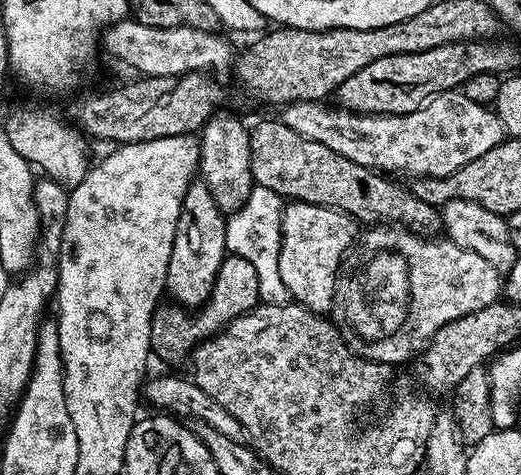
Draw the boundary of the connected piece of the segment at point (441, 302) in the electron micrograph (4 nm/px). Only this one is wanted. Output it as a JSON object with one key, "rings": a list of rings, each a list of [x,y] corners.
{"rings":[[[387,224],[375,225],[366,228],[358,236],[351,252],[348,254],[347,260],[344,262],[343,269],[357,269],[359,267],[357,263],[365,261],[377,249],[393,247],[393,249],[401,251],[403,255],[407,255],[409,265],[411,265],[411,283],[413,283],[413,315],[411,315],[411,323],[409,323],[407,331],[401,333],[397,339],[369,347],[367,355],[373,355],[373,361],[397,367],[400,366],[400,361],[409,361],[412,357],[414,360],[421,350],[428,345],[433,336],[437,334],[441,325],[451,323],[463,315],[471,315],[471,311],[479,311],[483,307],[495,303],[502,296],[502,274],[497,273],[495,267],[491,267],[491,263],[487,263],[487,259],[475,255],[475,251],[467,251],[463,247],[459,247],[454,241],[448,239],[440,239],[441,241],[433,240],[437,239],[430,239],[425,235],[410,233],[408,229]]]}

